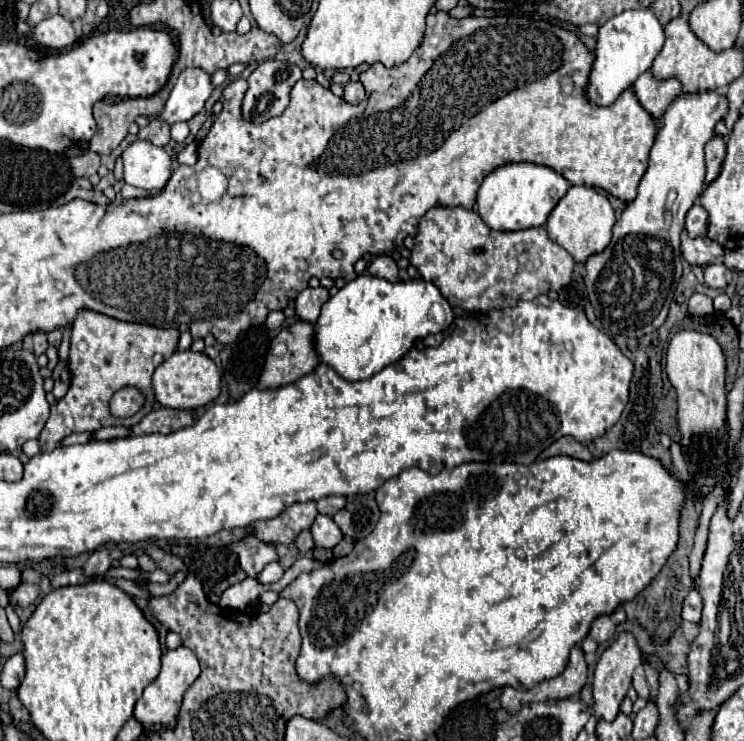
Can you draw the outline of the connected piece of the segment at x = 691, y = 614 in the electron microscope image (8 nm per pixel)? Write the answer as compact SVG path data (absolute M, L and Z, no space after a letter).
M692 591L686 597L684 609L682 609L682 617L686 621L694 621L694 623L700 623L702 621L702 597L700 597L698 591Z

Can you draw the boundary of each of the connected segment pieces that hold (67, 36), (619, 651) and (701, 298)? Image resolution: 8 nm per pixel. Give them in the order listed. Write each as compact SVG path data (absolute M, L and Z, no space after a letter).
M56 13L56 15L48 17L48 19L42 19L34 27L32 35L40 45L52 47L52 49L64 49L64 47L76 43L72 23L66 17L62 17L60 13Z
M620 633L618 639L602 653L596 671L594 671L594 683L592 683L592 695L594 695L594 717L596 719L604 719L604 721L614 721L618 711L620 711L620 703L626 697L628 689L630 689L630 679L634 669L642 663L642 653L636 647L636 641L630 633Z
M694 293L688 301L690 315L710 315L712 313L712 299L702 293Z

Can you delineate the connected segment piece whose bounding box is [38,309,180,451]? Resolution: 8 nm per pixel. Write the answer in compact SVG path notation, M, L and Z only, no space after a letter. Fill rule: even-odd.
M84 309L76 315L72 323L72 343L68 369L72 375L68 393L52 407L50 419L46 421L38 441L42 451L54 451L58 443L70 433L82 431L98 431L110 425L136 425L144 415L152 411L154 405L154 389L152 389L152 373L154 369L176 351L178 345L178 329L160 329L152 325L118 321L114 317ZM122 387L136 387L146 395L144 407L128 419L116 419L108 411L110 397Z

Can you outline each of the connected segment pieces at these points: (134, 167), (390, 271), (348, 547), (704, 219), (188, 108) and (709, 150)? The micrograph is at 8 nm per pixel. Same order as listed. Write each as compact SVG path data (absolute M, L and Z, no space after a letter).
M136 139L124 149L122 161L124 181L128 185L140 187L150 193L160 193L172 175L174 157L164 147Z
M382 254L376 256L368 266L368 272L374 277L382 277L386 281L396 281L398 279L398 267L394 259Z
M345 536L342 539L342 541L332 550L334 559L341 558L341 557L347 555L348 553L350 553L354 547L354 543L355 542L353 539Z
M694 203L694 207L686 215L686 231L690 237L702 237L708 233L708 213L702 205Z
M186 69L178 77L160 119L174 125L178 121L190 121L198 115L214 91L212 75L202 69Z
M714 137L708 145L706 145L706 185L710 185L722 171L722 163L724 163L724 155L726 155L726 143L722 137Z

